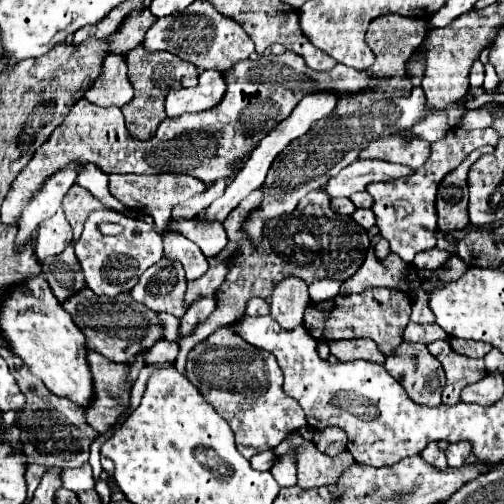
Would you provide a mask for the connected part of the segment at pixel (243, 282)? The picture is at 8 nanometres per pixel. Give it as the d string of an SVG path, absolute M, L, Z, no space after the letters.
M318 191L318 199L300 201L292 215L282 215L280 219L268 221L264 227L264 239L256 249L250 249L242 243L242 255L238 259L238 267L228 273L228 279L216 291L216 311L208 323L200 323L196 331L184 343L180 343L180 352L174 362L175 369L186 375L186 362L190 349L206 339L214 329L214 315L220 323L234 323L244 317L244 307L252 297L268 299L274 287L286 277L298 277L304 283L314 283L320 279L338 279L344 281L354 275L364 263L366 251L370 247L370 239L366 229L362 229L348 215L336 215L330 209L330 197Z

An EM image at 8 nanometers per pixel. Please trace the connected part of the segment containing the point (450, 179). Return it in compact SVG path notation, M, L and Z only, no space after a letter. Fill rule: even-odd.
M486 145L476 151L472 151L454 171L450 171L438 185L438 195L436 195L436 211L438 211L438 229L442 233L458 231L468 227L468 185L466 185L466 173L470 165L486 155L492 153L494 147Z

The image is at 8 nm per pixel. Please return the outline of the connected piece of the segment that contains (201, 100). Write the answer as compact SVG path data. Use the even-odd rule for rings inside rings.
M216 69L200 73L200 83L192 89L170 89L166 97L166 115L178 117L180 113L206 111L220 103L224 95L224 77Z

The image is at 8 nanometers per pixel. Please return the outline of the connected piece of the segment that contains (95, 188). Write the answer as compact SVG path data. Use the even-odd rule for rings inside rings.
M92 163L86 164L84 169L78 173L76 184L84 189L88 189L98 199L102 199L102 203L108 209L114 209L114 211L124 211L126 209L118 199L114 199L110 195L110 191L108 191L108 175L102 173L96 165Z

